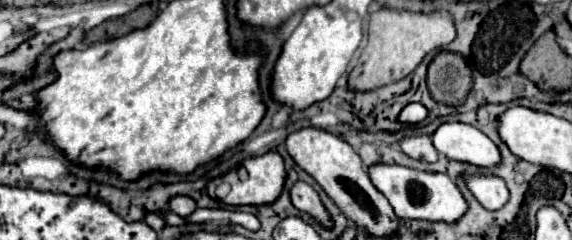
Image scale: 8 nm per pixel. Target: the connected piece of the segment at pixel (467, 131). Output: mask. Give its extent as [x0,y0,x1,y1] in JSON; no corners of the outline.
[432,122,502,168]

